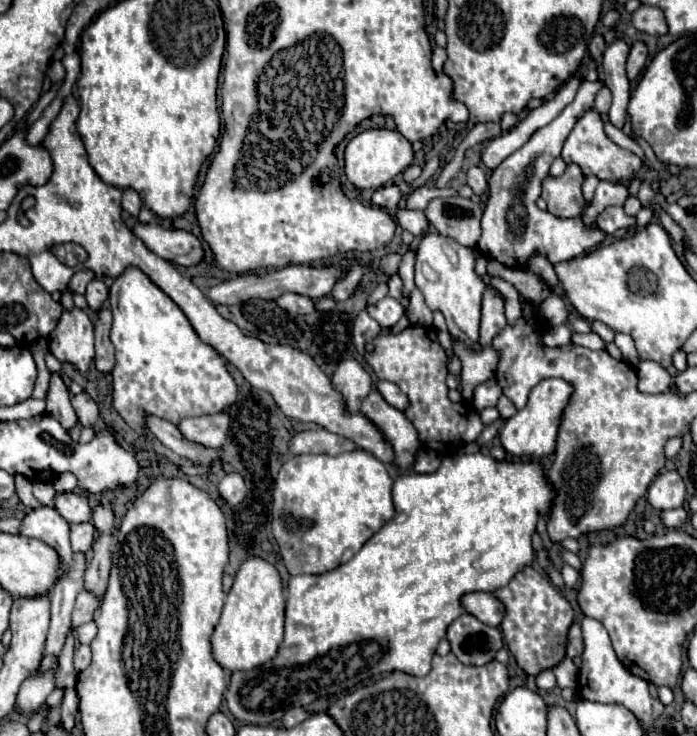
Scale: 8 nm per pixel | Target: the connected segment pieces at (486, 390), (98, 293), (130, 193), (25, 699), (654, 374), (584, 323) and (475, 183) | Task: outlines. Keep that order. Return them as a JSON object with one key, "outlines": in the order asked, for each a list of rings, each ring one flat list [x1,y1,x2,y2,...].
{"outlines":[[[489,379,485,383,481,383,477,389,475,389,475,397,473,397,473,407,477,411,483,411,487,407,495,407,497,405,497,399,501,397,501,387,495,379]],[[91,281,91,283,89,283,87,293,85,293,85,299,87,299,87,303,89,303,89,307,91,307,93,311,101,309,101,307,105,305,107,297,109,297,109,289,107,289,105,283,101,283,101,281]],[[125,189,125,191,123,191,123,209,125,209,127,213,139,215,141,205,143,205,143,203,141,203,141,197,139,197,137,191,133,191,133,189]],[[51,667,49,671,35,669,23,683,17,693,17,703,15,711,21,715,37,713,43,705,49,693,55,689,55,677,57,677,57,667]],[[641,361,641,363,637,365,637,375,639,375,639,385,637,385,637,389,639,389,641,393,657,395,657,393,669,391,669,387,671,387,671,377,669,377,669,373,665,371,665,367,661,367,661,365,655,363,655,361]],[[569,313,567,321,569,321,571,329,573,329,573,331,577,331,577,333,589,333,589,331,591,331,589,321,587,321,587,319,583,319,583,317,579,317,577,313]],[[471,167,467,171,467,185,477,195,485,195,487,193,487,179,485,179,485,173,481,171,481,167]]]}

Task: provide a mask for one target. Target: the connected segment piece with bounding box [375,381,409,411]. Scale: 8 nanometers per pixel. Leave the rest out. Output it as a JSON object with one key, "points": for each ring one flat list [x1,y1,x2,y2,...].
{"points":[[377,381,375,387,381,391,381,395,385,397,385,401,393,407,397,407,399,411,405,411,405,407,409,407,409,399,407,395,395,385,395,383,389,383,389,381]]}

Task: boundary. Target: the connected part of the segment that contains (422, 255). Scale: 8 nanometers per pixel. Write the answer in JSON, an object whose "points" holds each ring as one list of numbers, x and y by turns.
{"points":[[427,233,423,235,415,257,415,285,423,291,429,309,443,313,451,337,465,343,473,351,481,351,483,345,479,343,479,317,485,283,475,273,475,257,475,249,461,247,457,241,445,235]]}

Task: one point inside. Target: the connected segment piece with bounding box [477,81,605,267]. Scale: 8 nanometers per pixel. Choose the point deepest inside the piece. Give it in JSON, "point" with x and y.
{"point":[514,228]}

